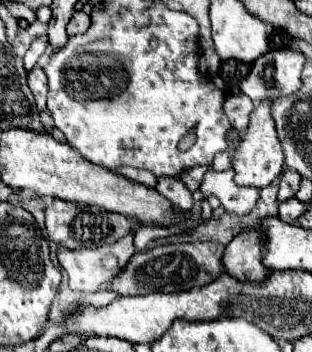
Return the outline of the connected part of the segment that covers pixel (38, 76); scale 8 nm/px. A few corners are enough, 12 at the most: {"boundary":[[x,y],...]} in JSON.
{"boundary":[[39,65],[27,77],[35,107],[45,109],[47,79]]}

